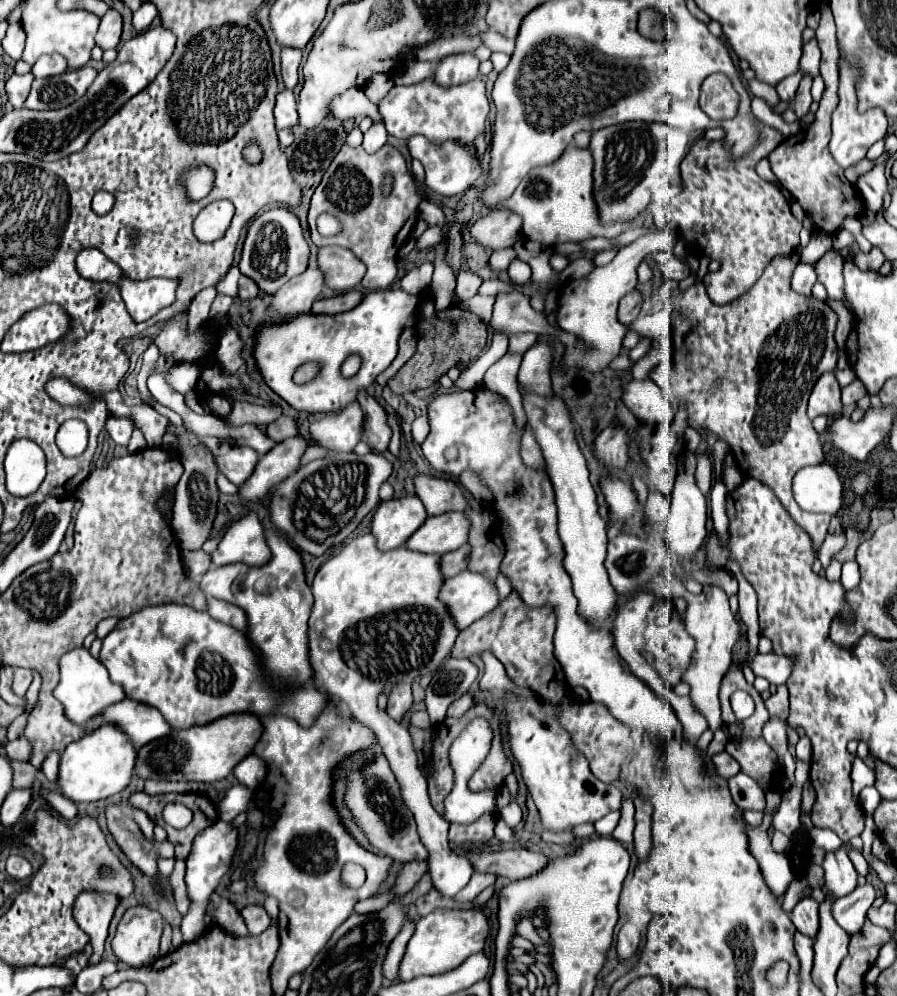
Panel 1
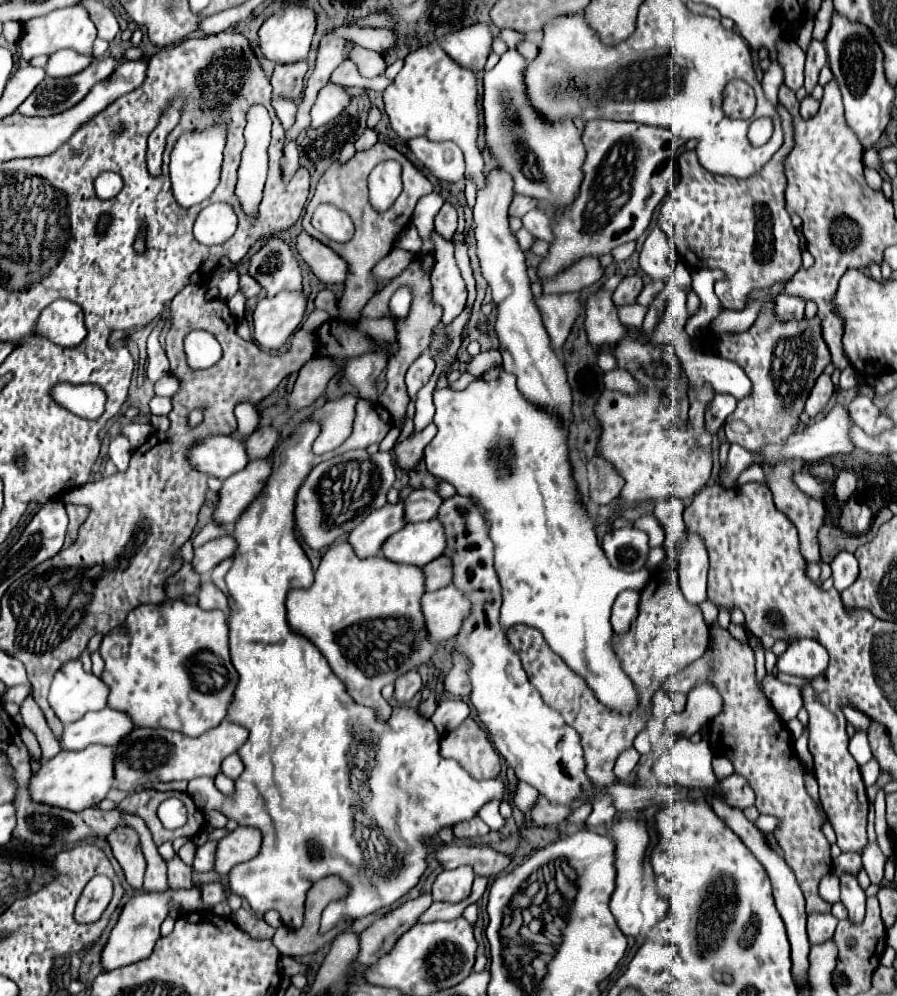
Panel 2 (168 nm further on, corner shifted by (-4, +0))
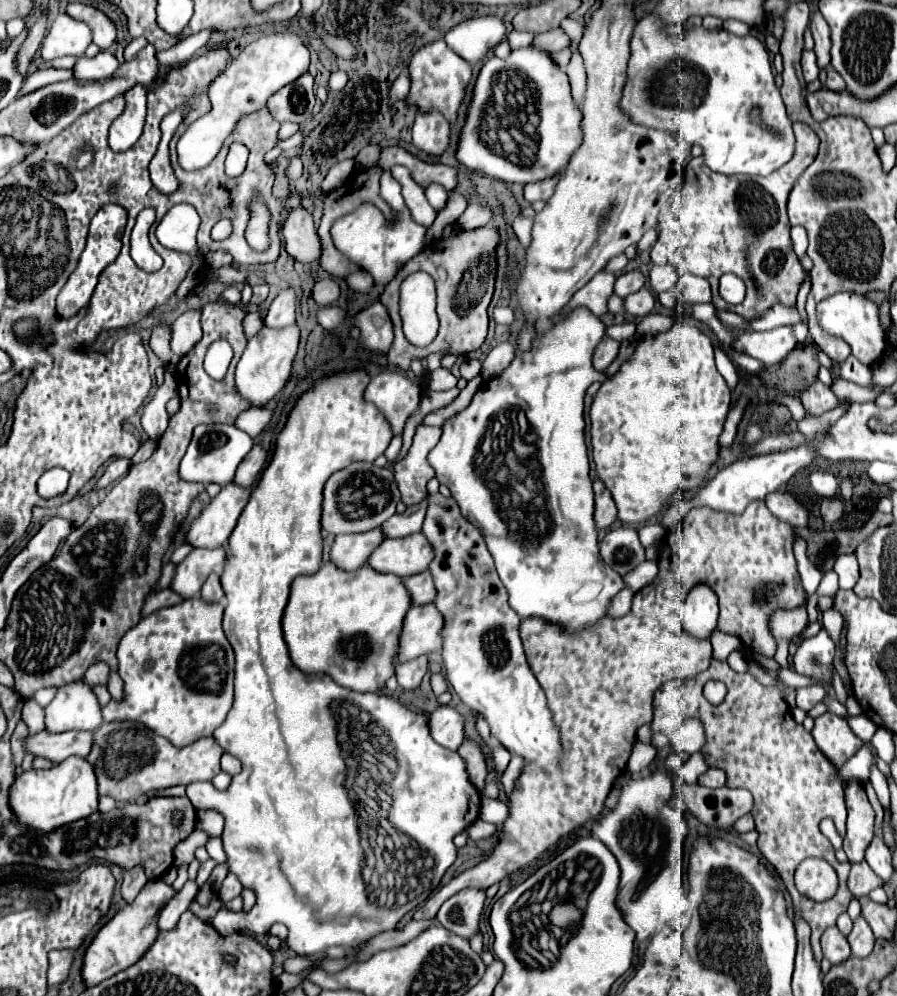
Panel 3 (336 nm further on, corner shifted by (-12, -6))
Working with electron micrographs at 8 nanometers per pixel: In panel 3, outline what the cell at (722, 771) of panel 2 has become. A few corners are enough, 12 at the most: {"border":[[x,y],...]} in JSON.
{"border":[[710,768],[698,784],[720,788],[726,784],[726,772]]}

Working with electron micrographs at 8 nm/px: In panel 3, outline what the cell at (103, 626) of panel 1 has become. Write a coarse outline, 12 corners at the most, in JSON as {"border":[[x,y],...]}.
{"border":[[94,662],[86,670],[84,680],[90,686],[106,684],[106,662]]}

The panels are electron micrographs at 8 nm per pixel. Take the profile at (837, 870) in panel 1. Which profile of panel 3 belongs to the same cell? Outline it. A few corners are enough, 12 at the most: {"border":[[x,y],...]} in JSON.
{"border":[[860,914],[848,934],[852,954],[868,956],[874,934]]}

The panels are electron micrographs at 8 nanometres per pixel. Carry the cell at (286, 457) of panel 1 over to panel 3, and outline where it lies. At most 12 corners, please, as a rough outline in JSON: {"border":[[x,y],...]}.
{"border":[[224,486],[192,522],[196,548],[226,544],[252,488]]}

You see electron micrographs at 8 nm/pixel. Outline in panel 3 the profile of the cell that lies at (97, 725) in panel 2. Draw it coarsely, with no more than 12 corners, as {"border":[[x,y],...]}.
{"border":[[40,732],[24,740],[34,756],[54,764],[88,756],[92,732]]}

